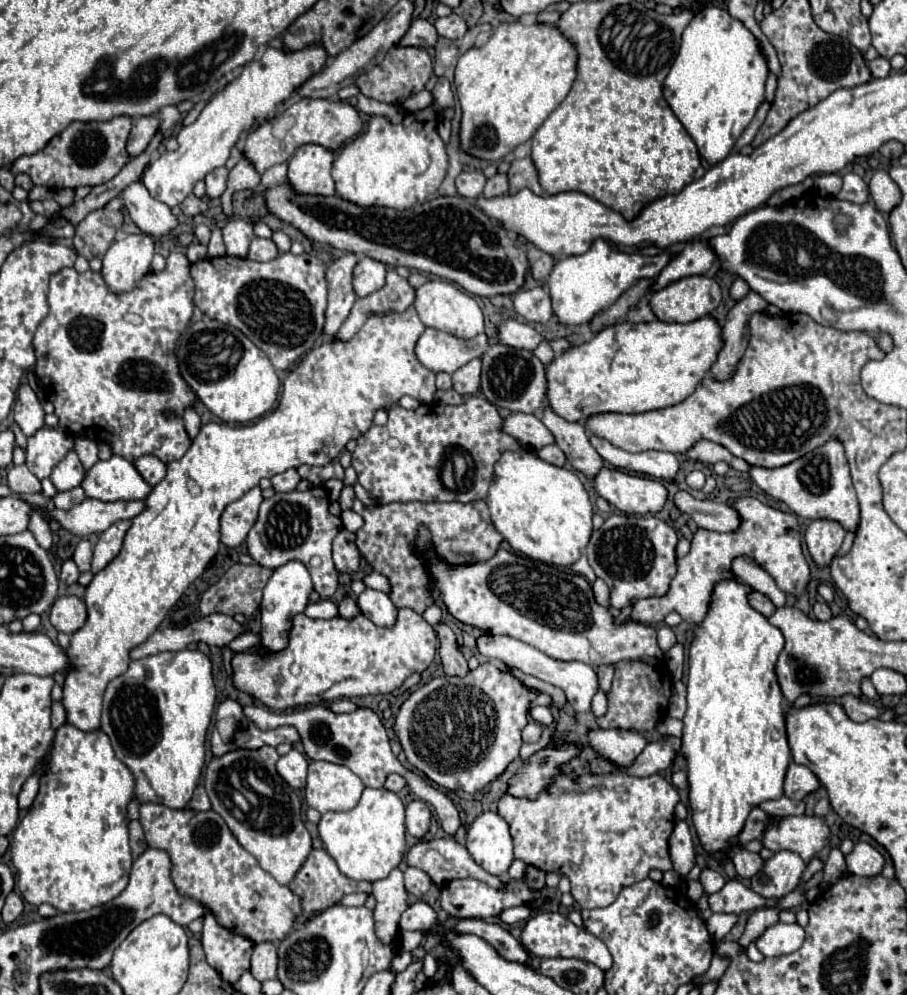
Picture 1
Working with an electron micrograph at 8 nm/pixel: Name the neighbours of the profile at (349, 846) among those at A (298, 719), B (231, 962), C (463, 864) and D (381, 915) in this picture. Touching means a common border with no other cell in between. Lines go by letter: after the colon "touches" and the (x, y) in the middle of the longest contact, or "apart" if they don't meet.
A: touches (374, 787)
B: apart
C: touches (405, 854)
D: touches (388, 875)

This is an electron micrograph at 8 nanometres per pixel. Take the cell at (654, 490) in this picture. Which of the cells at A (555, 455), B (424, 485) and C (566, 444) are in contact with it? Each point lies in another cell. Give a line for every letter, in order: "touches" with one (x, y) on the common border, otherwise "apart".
A: apart
B: apart
C: touches (597, 472)

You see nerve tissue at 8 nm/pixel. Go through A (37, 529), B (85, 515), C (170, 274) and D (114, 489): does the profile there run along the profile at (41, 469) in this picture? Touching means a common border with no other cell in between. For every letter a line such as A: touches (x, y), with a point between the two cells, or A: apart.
A: apart
B: apart
C: touches (67, 432)
D: apart

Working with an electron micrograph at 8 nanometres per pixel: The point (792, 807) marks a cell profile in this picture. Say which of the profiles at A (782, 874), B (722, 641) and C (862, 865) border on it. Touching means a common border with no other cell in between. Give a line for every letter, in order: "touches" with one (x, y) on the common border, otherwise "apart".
A: apart
B: touches (770, 799)
C: apart

